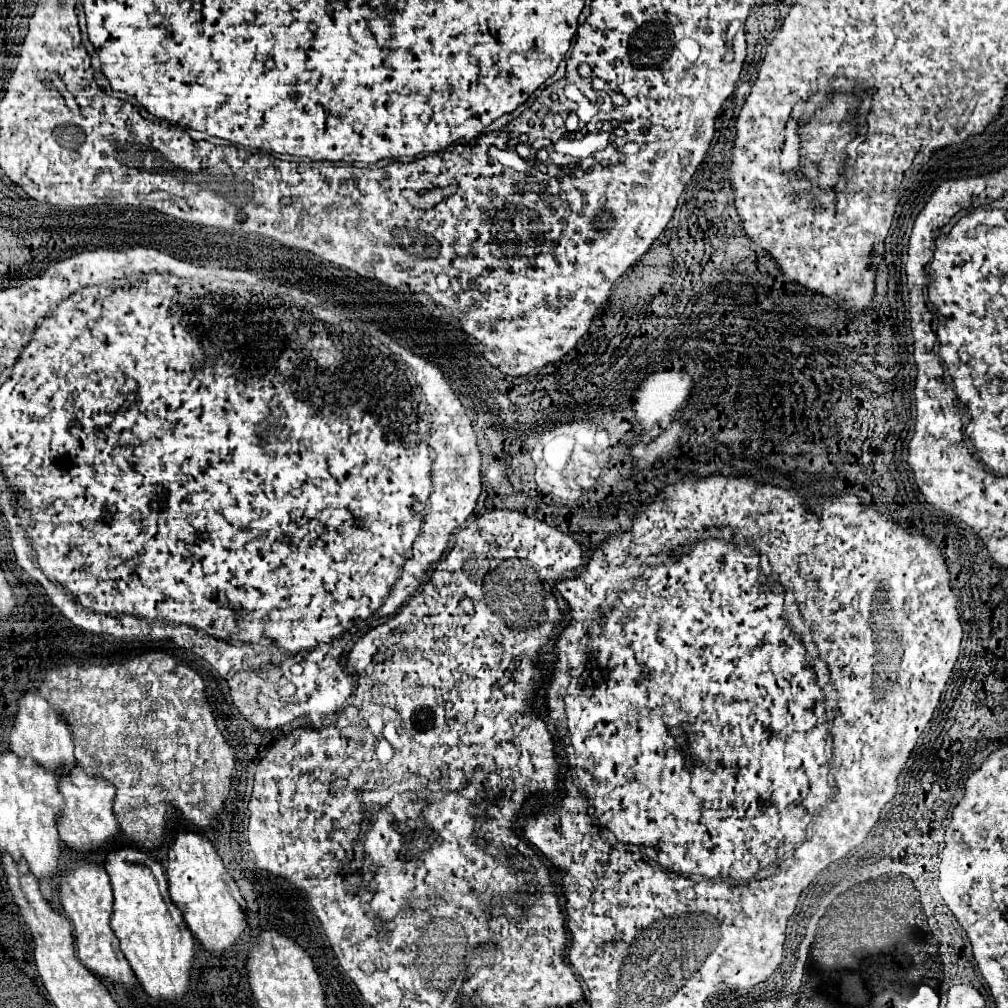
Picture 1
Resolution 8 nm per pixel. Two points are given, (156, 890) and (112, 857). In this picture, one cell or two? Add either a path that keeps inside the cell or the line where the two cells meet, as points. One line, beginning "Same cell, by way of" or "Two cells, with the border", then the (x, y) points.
Same cell, by way of (127, 871)

